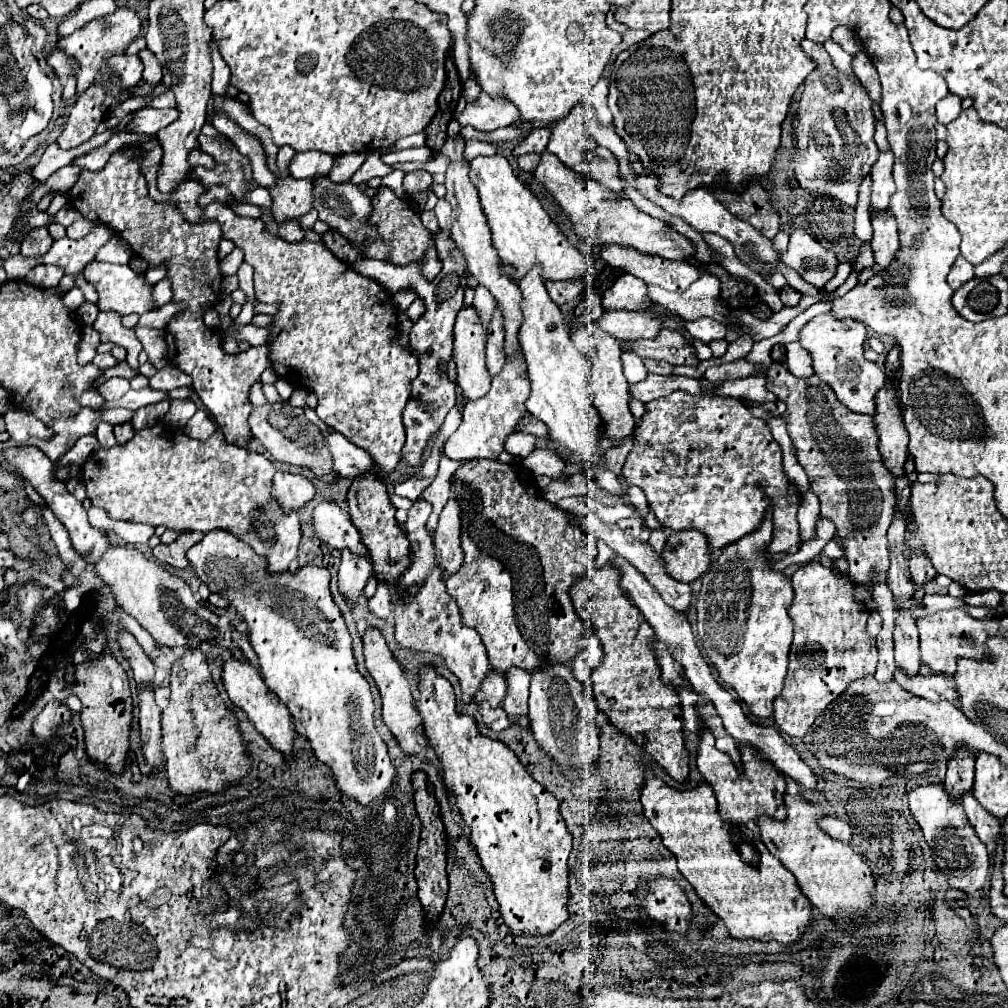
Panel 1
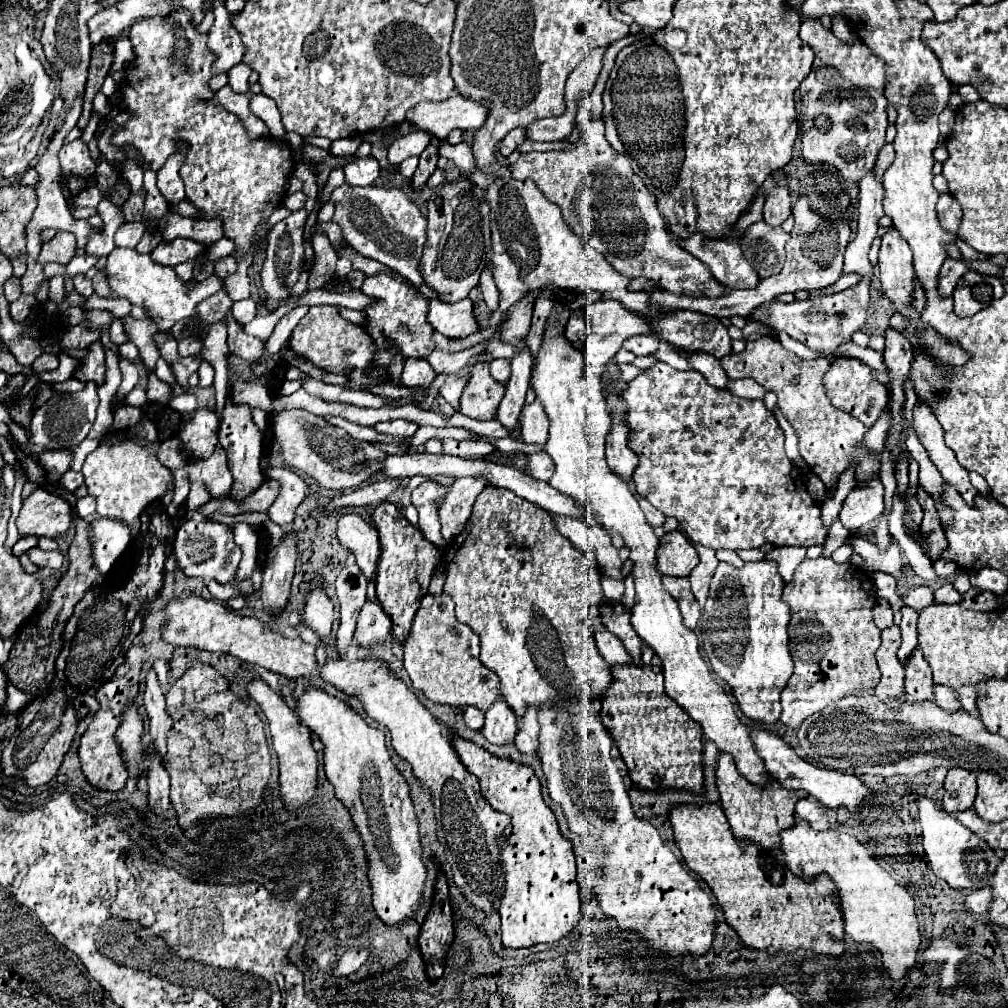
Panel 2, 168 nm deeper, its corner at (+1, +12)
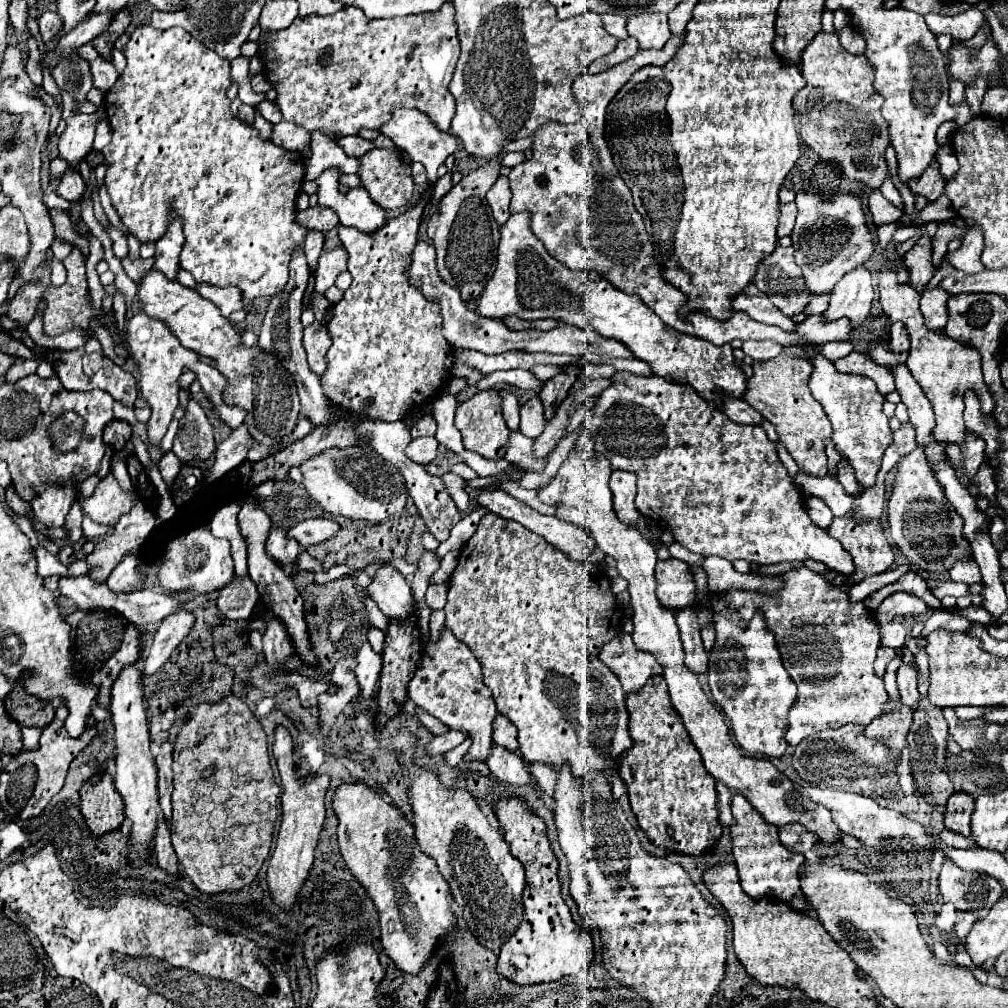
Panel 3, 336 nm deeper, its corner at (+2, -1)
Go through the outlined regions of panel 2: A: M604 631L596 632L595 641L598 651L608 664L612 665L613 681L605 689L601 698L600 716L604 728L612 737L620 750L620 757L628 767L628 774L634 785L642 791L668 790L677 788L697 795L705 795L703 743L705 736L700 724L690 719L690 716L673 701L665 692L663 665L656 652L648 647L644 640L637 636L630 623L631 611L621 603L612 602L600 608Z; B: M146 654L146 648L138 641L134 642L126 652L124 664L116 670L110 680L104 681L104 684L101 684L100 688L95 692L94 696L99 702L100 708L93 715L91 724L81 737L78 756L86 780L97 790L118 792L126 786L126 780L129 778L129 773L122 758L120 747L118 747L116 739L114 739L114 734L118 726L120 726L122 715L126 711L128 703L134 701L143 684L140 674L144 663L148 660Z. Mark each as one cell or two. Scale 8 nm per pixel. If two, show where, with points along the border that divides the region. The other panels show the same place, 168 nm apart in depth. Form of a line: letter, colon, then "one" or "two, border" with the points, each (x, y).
A: two, border (605, 629), (611, 631), (623, 643), (631, 658), (629, 663), (616, 663), (613, 667)
B: one

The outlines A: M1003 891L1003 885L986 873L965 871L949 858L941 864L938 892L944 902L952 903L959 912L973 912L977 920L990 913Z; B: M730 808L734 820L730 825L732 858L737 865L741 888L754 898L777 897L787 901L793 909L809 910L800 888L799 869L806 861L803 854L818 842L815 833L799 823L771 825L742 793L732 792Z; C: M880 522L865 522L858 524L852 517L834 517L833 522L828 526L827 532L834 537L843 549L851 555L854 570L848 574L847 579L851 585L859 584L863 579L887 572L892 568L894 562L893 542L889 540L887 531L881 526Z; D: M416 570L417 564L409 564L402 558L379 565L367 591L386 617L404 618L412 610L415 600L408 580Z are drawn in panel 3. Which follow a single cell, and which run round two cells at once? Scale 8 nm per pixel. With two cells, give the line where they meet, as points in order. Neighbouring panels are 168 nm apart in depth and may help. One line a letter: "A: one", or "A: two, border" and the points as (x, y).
A: one
B: two, border (778, 826), (779, 840), (791, 850), (802, 854)
C: one
D: two, border (386, 562), (394, 566), (408, 579)

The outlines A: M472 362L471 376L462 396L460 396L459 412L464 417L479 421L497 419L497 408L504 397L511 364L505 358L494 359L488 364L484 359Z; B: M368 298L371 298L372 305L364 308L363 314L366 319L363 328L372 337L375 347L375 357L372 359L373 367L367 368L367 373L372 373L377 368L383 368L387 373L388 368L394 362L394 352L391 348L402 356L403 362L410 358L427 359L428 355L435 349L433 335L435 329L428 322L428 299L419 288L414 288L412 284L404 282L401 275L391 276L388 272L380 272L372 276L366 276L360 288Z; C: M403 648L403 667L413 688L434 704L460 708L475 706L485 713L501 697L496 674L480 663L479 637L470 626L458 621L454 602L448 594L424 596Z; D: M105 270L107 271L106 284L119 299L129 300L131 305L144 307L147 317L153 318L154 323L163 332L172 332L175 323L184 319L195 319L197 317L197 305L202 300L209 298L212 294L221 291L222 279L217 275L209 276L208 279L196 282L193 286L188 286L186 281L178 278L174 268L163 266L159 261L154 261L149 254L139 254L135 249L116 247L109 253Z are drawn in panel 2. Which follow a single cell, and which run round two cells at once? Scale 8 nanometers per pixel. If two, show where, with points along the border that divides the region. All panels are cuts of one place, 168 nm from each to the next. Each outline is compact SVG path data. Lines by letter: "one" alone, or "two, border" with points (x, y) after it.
A: two, border (489, 364), (489, 374), (505, 387)
B: one
C: one
D: one

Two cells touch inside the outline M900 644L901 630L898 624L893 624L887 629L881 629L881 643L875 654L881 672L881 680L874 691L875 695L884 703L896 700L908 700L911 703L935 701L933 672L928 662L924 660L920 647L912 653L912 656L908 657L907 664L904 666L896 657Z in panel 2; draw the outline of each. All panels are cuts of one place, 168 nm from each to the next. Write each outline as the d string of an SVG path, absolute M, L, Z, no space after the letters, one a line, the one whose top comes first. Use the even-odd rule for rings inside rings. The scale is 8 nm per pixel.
M898 624L881 629L881 643L875 654L881 680L874 693L884 703L906 700L905 667L896 657L900 644L901 630Z
M920 647L908 657L905 667L906 700L911 703L935 701L933 672Z

